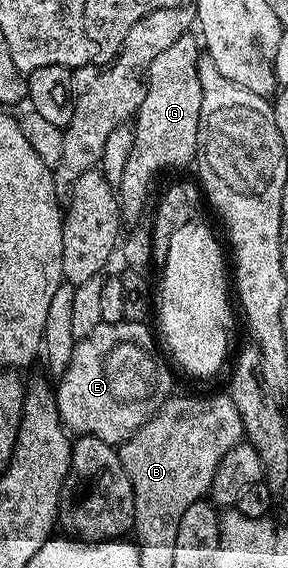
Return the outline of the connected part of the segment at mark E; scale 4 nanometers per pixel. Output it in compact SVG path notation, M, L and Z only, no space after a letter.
M102 322L99 328L95 328L95 332L91 332L91 336L78 341L67 372L59 376L58 382L61 383L55 386L59 416L74 435L90 434L107 444L120 447L140 426L151 421L169 401L174 393L170 363L161 359L153 343L153 334L147 327L145 322Z

